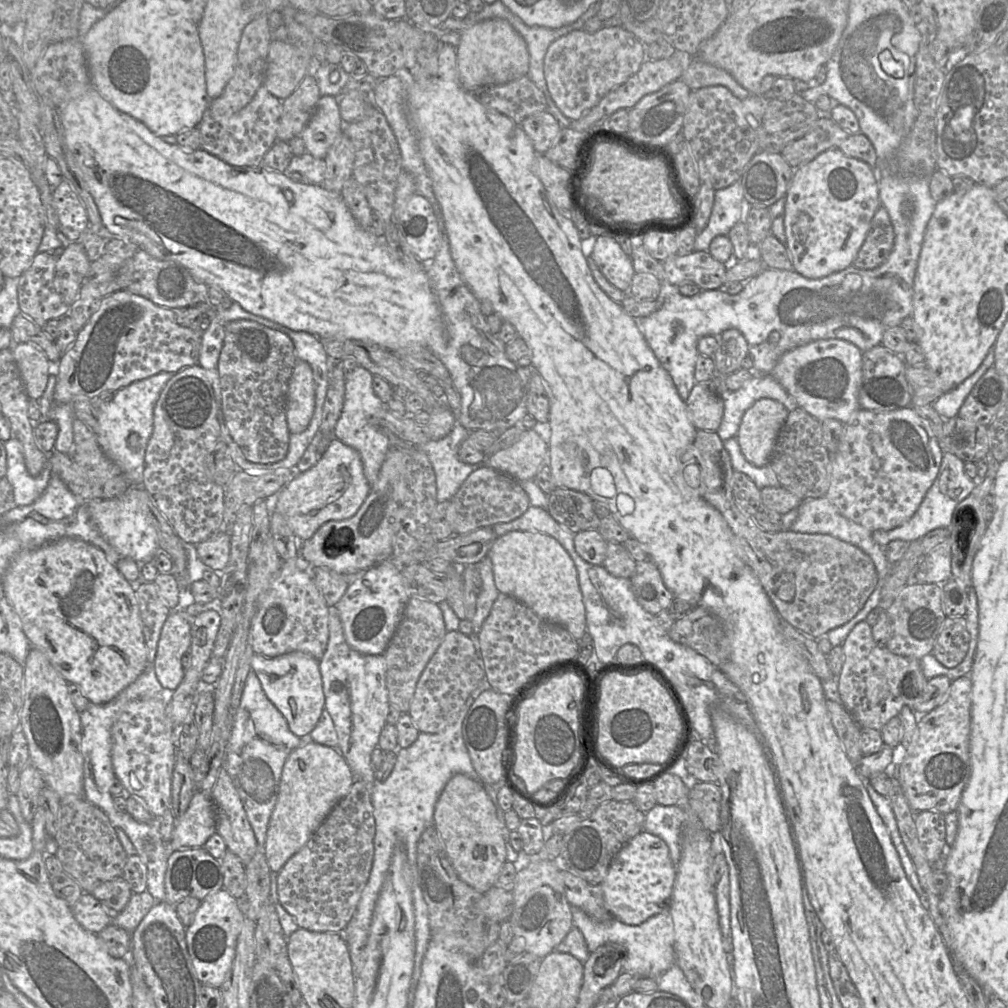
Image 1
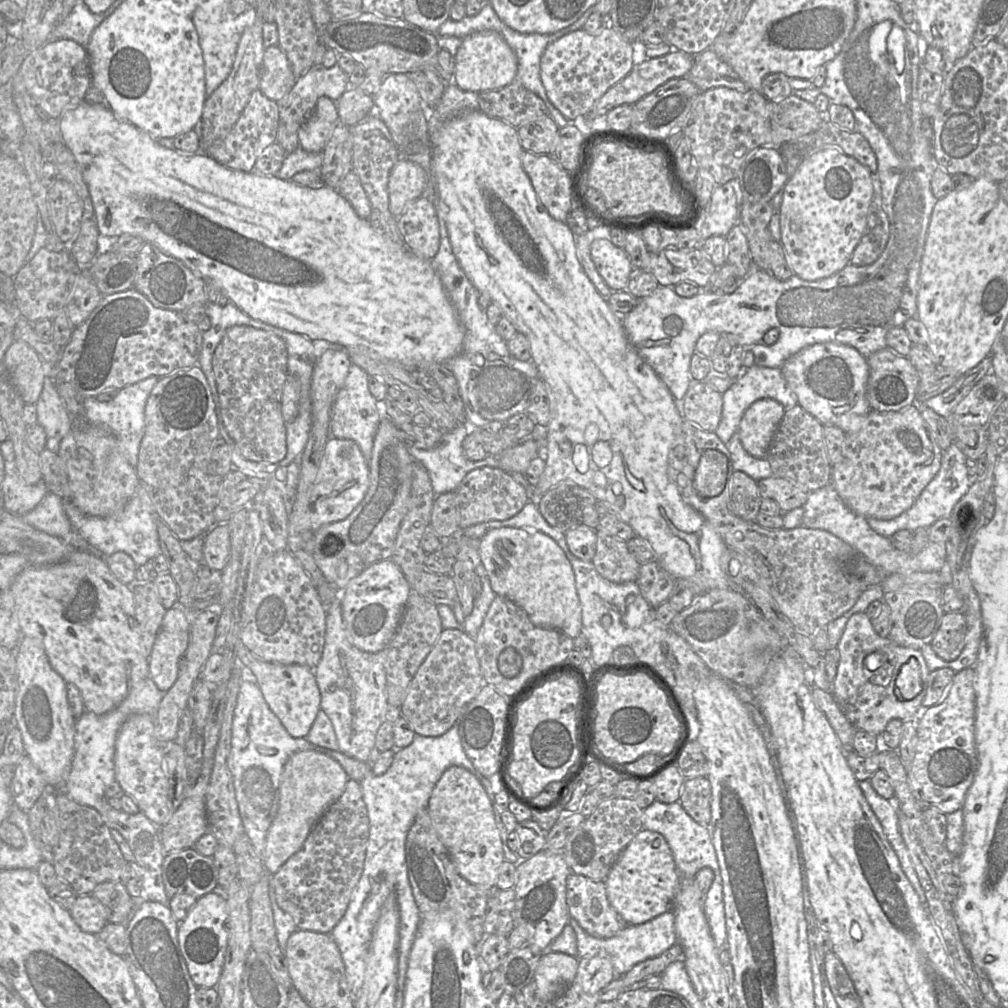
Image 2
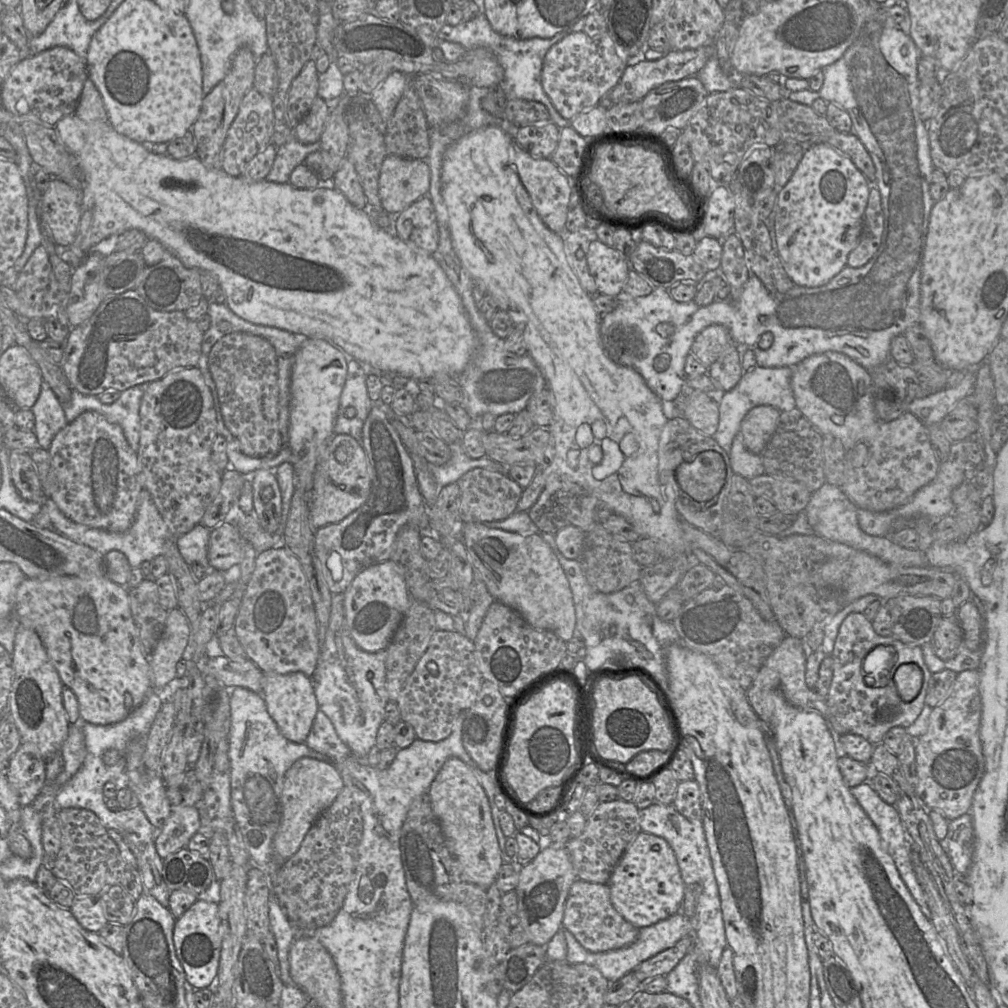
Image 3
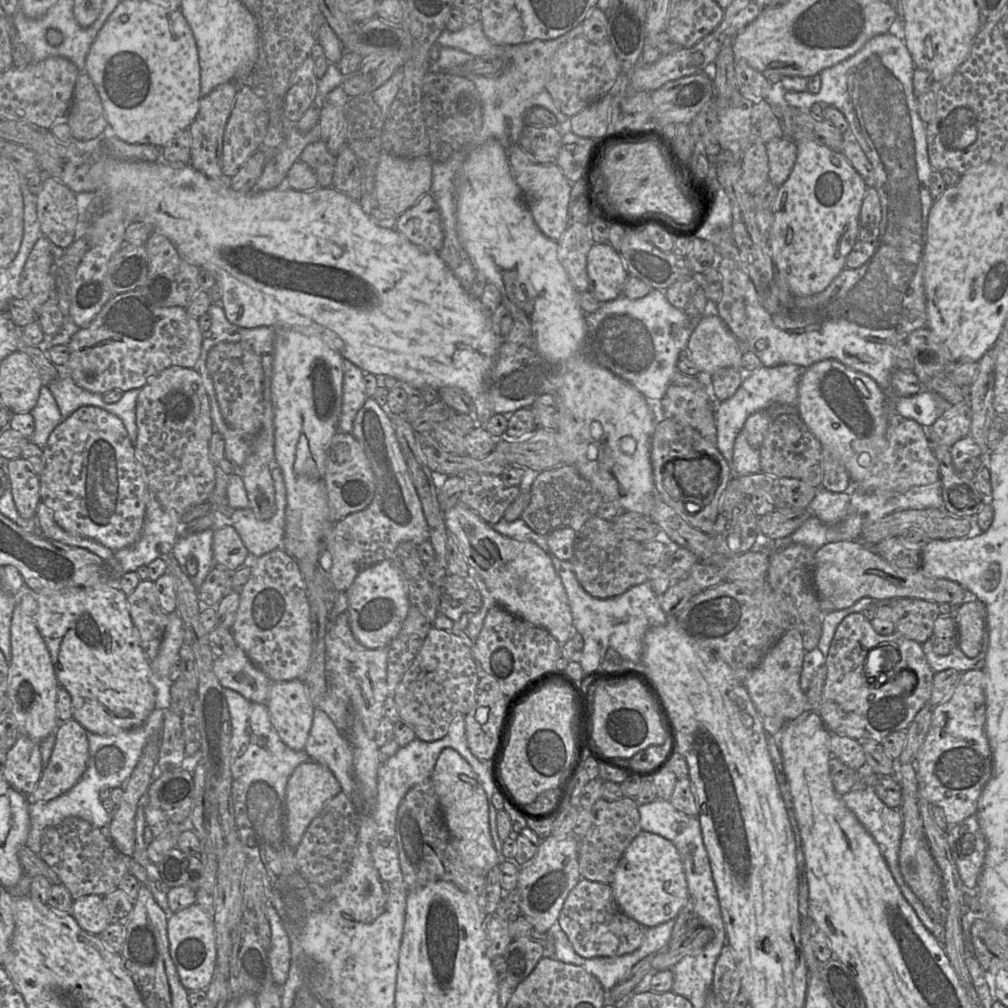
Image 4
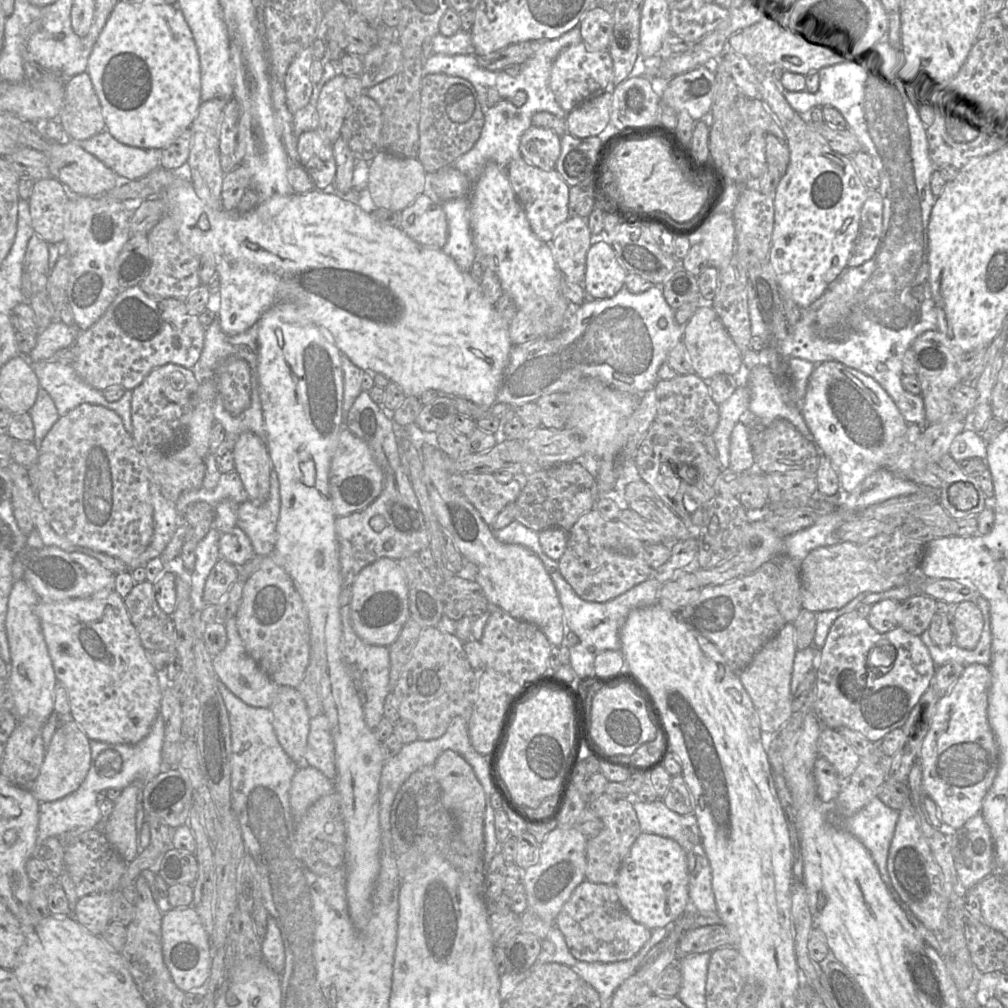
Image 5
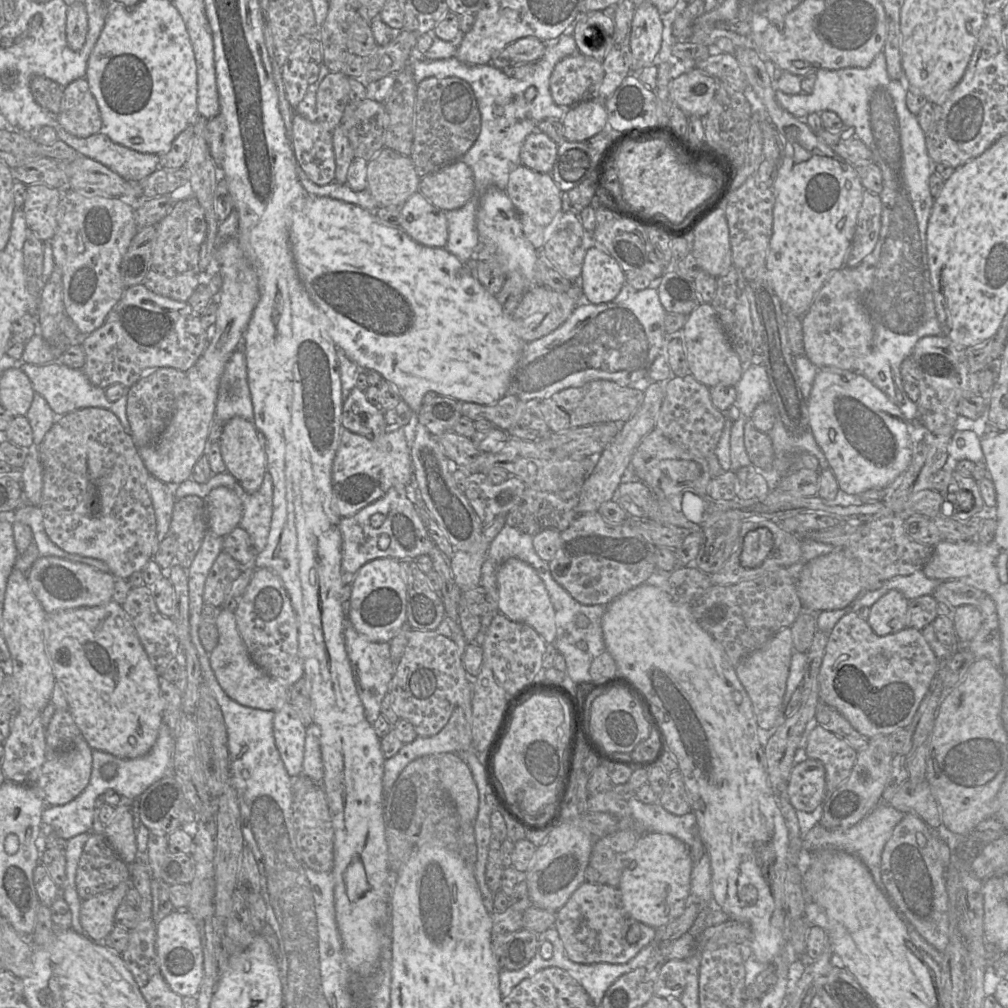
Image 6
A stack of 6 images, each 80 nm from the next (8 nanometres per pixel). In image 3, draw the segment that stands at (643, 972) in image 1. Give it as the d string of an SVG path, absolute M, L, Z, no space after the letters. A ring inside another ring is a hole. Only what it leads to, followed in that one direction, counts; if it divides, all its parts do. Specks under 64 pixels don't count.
M678 912L655 924L640 928L638 937L632 944L604 952L591 952L585 949L572 933L567 930L563 930L563 932L567 944L566 962L591 965L597 968L610 983L613 983L628 972L635 970L643 961L674 946L683 937L692 935L694 933L694 921Z

